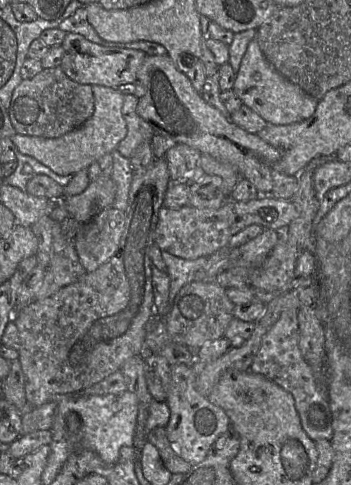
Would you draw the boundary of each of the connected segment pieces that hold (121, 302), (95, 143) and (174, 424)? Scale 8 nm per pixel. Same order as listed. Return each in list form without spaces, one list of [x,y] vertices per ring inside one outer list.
[[[165,158],[156,159],[154,164],[145,170],[133,172],[132,183],[129,191],[128,205],[125,211],[126,221],[123,235],[120,240],[117,253],[108,262],[101,265],[93,272],[86,272],[75,283],[61,288],[55,294],[45,299],[34,301],[25,308],[16,310],[13,320],[18,328],[21,338],[21,347],[18,350],[19,360],[25,377],[25,394],[27,401],[33,408],[40,407],[51,401],[57,395],[78,393],[89,386],[105,379],[110,374],[119,371],[122,365],[131,357],[144,355],[144,339],[150,330],[150,318],[154,314],[153,285],[152,285],[152,261],[149,256],[150,248],[154,244],[154,233],[159,220],[160,209],[164,206],[164,196],[170,184],[170,175]]]
[[[92,85],[92,87],[95,110],[82,126],[59,138],[15,134],[11,139],[16,148],[61,176],[74,175],[83,169],[88,169],[103,155],[117,150],[118,144],[127,134],[126,121],[122,113],[124,94],[117,88],[100,85]]]
[[[184,364],[170,365],[170,388],[165,401],[170,417],[165,426],[167,439],[174,452],[191,465],[195,465],[211,453],[217,439],[227,433],[230,420],[225,411],[201,395],[195,387],[195,376],[190,366]]]

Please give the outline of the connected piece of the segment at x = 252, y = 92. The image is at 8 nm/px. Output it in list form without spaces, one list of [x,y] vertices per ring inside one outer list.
[[[256,39],[252,40],[242,59],[232,89],[243,104],[260,115],[268,124],[290,125],[310,118],[319,101],[305,93],[299,86],[283,77],[267,61]]]

